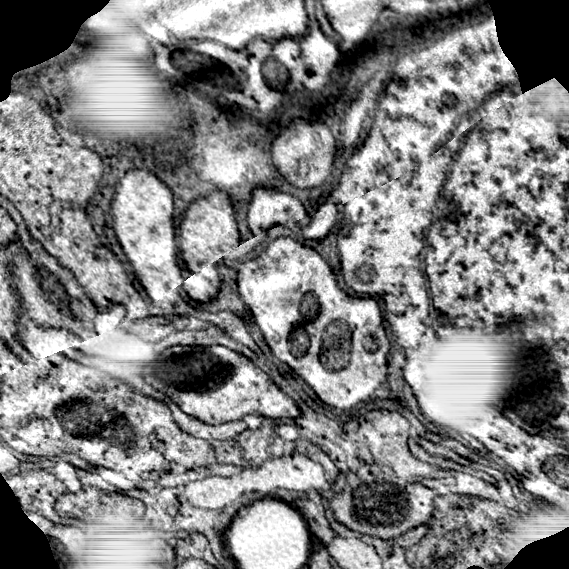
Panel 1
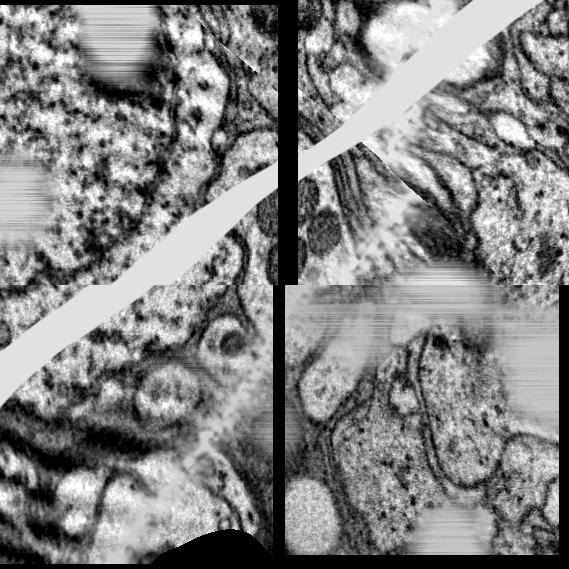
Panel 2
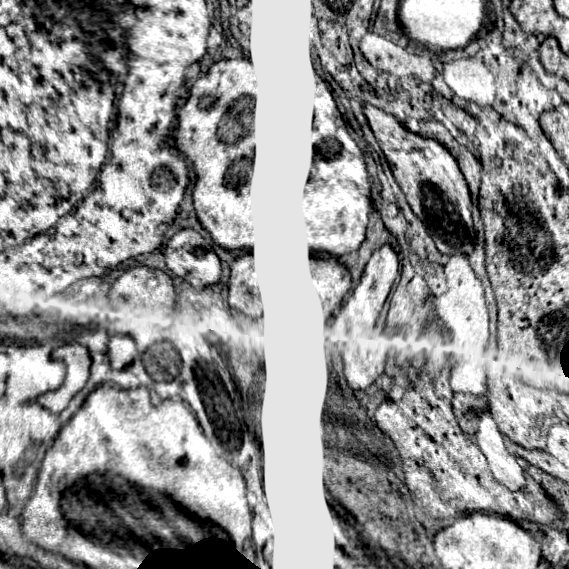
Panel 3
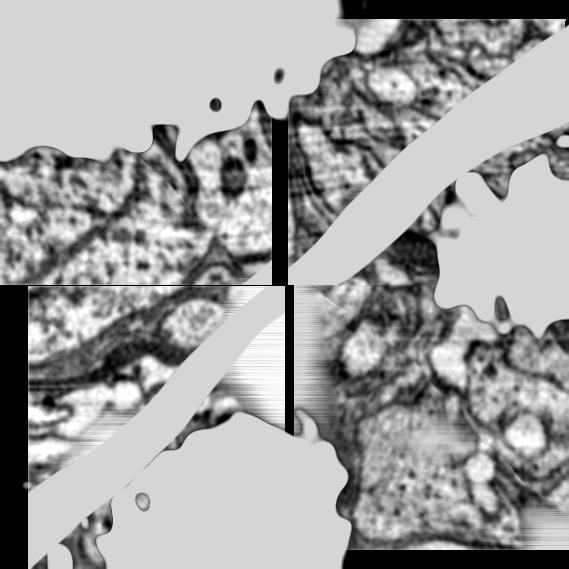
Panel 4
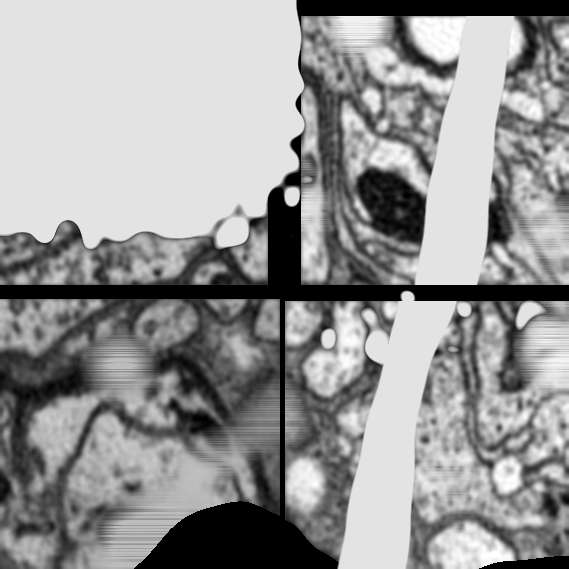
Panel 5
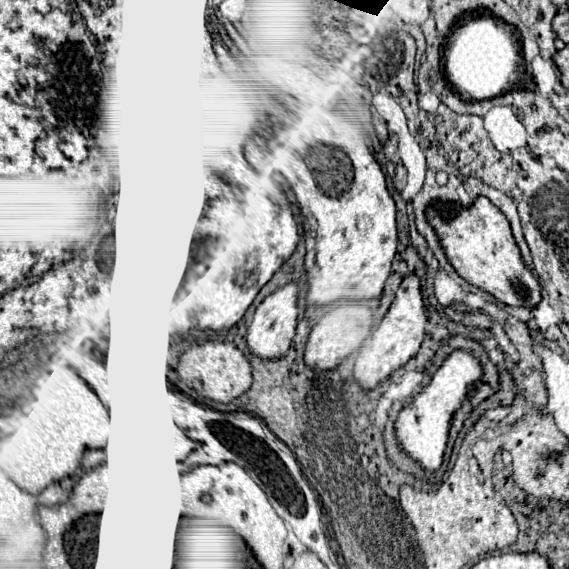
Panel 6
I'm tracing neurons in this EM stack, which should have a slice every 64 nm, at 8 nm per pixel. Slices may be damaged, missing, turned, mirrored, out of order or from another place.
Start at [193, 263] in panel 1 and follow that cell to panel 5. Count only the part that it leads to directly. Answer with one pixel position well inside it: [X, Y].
[289, 320]

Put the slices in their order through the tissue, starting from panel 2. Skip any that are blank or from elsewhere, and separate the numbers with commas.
2, 5, 1, 3, 4, 6

